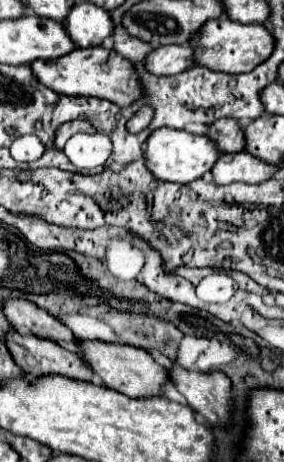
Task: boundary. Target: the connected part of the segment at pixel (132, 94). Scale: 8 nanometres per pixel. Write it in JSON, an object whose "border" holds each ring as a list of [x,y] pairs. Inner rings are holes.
{"border":[[[94,46],[94,48],[78,48],[58,60],[36,60],[32,64],[34,76],[50,90],[66,96],[94,96],[114,102],[120,108],[132,106],[138,98],[144,96],[144,88],[140,84],[138,72],[130,60],[120,56],[114,50]]]}

